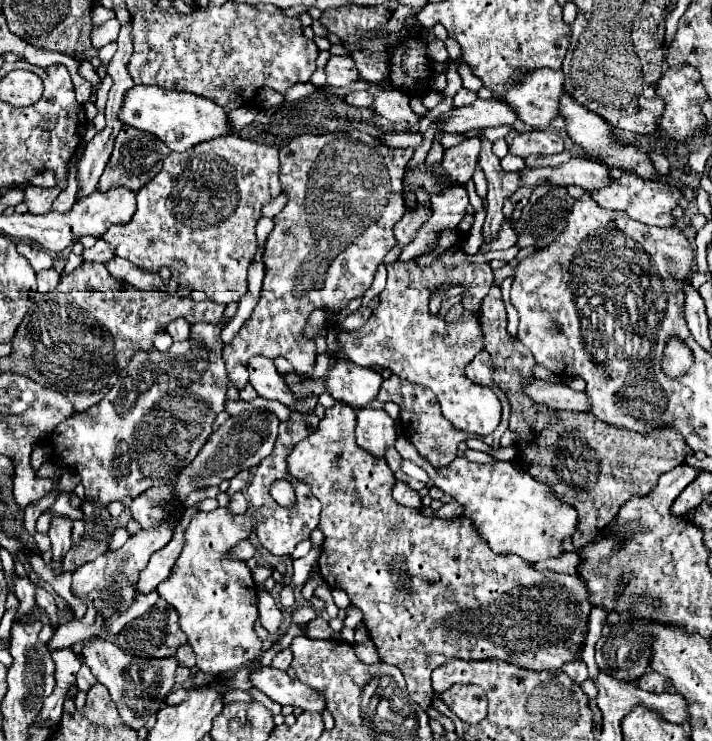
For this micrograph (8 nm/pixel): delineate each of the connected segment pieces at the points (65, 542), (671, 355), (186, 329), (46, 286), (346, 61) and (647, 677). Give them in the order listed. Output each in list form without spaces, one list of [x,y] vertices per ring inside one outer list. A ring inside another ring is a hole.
[[[52,518],[50,524],[50,540],[52,540],[52,572],[54,576],[60,576],[62,570],[58,566],[62,564],[62,558],[70,550],[70,534],[72,534],[72,520],[70,518]]]
[[[670,338],[668,346],[664,350],[664,362],[662,368],[668,378],[676,378],[684,374],[692,366],[692,352],[688,346],[684,346],[680,340]]]
[[[178,318],[166,326],[166,332],[172,336],[172,340],[186,340],[190,338],[190,324],[184,318]]]
[[[54,268],[38,272],[38,292],[54,290],[58,286],[58,280],[60,280],[60,274]]]
[[[331,55],[324,70],[330,86],[348,86],[350,82],[360,80],[356,64],[350,56]]]
[[[646,670],[646,672],[642,674],[642,678],[640,678],[636,684],[638,684],[642,690],[646,690],[646,692],[660,694],[660,692],[664,692],[666,678],[664,678],[664,676],[660,676],[660,674],[656,674],[654,670]]]

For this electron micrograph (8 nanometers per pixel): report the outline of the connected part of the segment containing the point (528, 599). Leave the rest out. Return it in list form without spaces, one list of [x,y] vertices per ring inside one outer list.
[[[338,402],[334,408],[326,410],[326,416],[320,420],[318,430],[302,440],[290,454],[288,458],[288,472],[306,482],[312,488],[312,494],[320,500],[322,504],[322,514],[320,514],[320,530],[324,534],[324,544],[322,544],[322,554],[318,560],[318,568],[320,574],[324,578],[324,582],[330,588],[340,588],[350,596],[350,602],[354,606],[358,606],[364,612],[364,626],[370,632],[372,642],[378,648],[378,654],[384,662],[394,664],[402,670],[406,684],[408,684],[408,694],[410,698],[422,706],[424,710],[432,704],[434,698],[434,690],[430,684],[430,674],[432,670],[440,668],[442,664],[446,664],[452,658],[462,658],[462,660],[490,660],[490,658],[498,658],[498,660],[506,660],[512,662],[516,666],[528,668],[528,670],[560,670],[566,662],[574,662],[578,660],[582,648],[584,648],[584,640],[588,634],[588,616],[590,616],[590,598],[586,598],[586,582],[582,582],[582,578],[578,576],[568,576],[568,574],[556,574],[556,572],[538,572],[534,570],[532,562],[526,562],[524,558],[518,558],[516,554],[494,554],[490,550],[490,546],[486,546],[486,542],[482,542],[482,538],[478,538],[478,530],[474,530],[474,526],[470,526],[470,518],[460,516],[460,518],[438,518],[438,516],[424,516],[420,510],[410,510],[400,506],[394,498],[392,498],[392,488],[396,484],[396,478],[392,474],[392,470],[386,466],[384,458],[370,458],[370,454],[366,454],[366,450],[362,450],[356,440],[354,440],[354,428],[356,428],[356,412]]]

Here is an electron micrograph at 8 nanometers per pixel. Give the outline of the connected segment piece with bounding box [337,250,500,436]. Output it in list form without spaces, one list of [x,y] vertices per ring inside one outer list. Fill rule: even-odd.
[[[440,250],[430,266],[418,266],[416,260],[408,260],[408,262],[396,260],[392,264],[388,264],[386,288],[380,294],[378,308],[372,312],[372,316],[368,318],[368,322],[362,328],[355,331],[341,330],[337,340],[340,350],[354,364],[382,366],[382,368],[392,370],[392,374],[400,376],[402,380],[408,380],[414,384],[424,384],[426,388],[430,388],[436,394],[436,398],[440,400],[442,416],[446,416],[446,420],[450,420],[452,426],[456,426],[458,430],[462,430],[466,434],[472,434],[472,436],[488,436],[500,424],[500,400],[496,398],[494,392],[486,392],[486,386],[470,382],[464,374],[464,368],[480,350],[484,350],[484,338],[482,338],[478,316],[480,316],[482,298],[488,294],[488,290],[494,282],[494,274],[492,274],[490,264],[472,264],[472,262],[460,262],[450,272],[442,262],[444,252],[446,250]],[[442,284],[464,284],[464,320],[456,320],[456,322],[448,324],[444,318],[440,320],[438,316],[430,314],[430,310],[428,310],[430,296],[434,290],[442,288]]]

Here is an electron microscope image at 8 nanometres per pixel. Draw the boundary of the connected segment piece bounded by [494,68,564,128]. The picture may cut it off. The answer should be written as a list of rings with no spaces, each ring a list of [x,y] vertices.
[[[538,68],[528,72],[522,84],[510,88],[504,96],[494,96],[510,104],[518,118],[532,128],[546,128],[558,116],[558,98],[562,96],[562,70]]]

